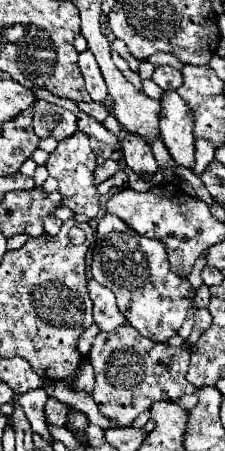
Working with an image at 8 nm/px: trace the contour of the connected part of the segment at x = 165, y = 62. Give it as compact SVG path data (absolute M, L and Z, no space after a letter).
M157 52L157 54L153 54L153 56L149 56L149 58L145 58L147 62L151 62L153 66L171 66L171 68L183 68L183 64L181 62L177 62L177 58L173 58L171 54L161 54L161 52Z

